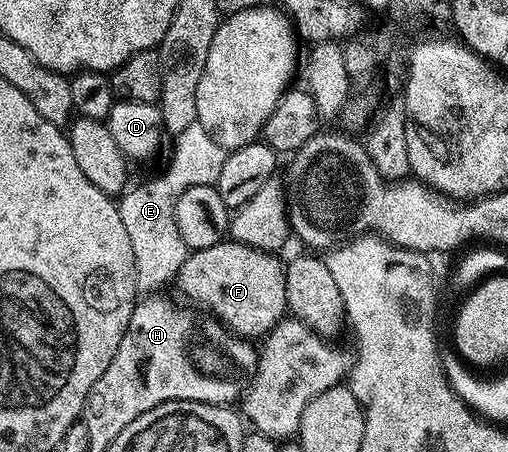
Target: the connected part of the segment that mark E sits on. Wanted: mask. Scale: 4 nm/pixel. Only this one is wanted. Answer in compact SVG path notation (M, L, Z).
M197 121L187 124L183 132L175 135L173 142L173 159L169 162L170 178L166 182L153 182L150 186L134 185L119 198L117 211L119 216L123 216L123 228L127 228L127 236L131 236L131 252L135 252L135 268L142 283L161 282L178 269L185 245L183 236L179 236L179 227L175 225L177 198L189 186L216 184L225 163L227 152Z

